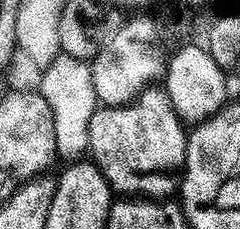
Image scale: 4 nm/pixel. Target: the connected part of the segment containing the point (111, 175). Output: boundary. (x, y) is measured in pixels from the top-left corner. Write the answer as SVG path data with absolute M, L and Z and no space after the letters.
M150 86L129 104L97 107L91 114L88 155L114 193L164 201L181 187L186 139L186 125L175 114L164 87Z

